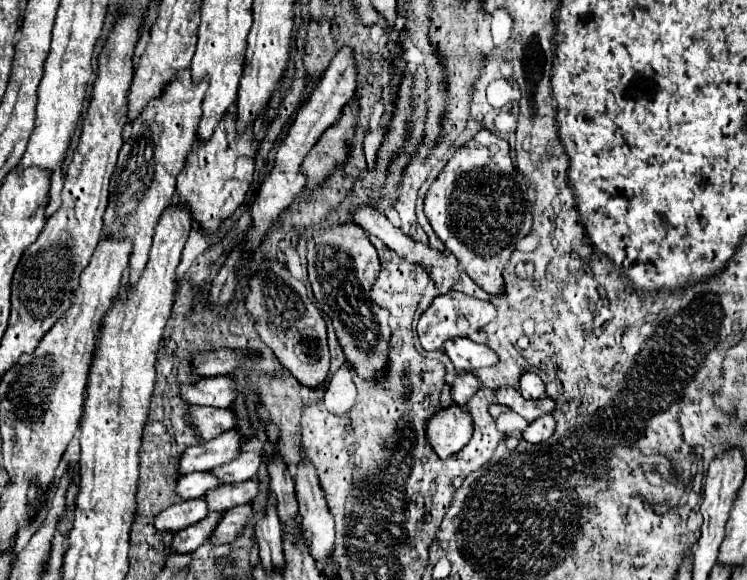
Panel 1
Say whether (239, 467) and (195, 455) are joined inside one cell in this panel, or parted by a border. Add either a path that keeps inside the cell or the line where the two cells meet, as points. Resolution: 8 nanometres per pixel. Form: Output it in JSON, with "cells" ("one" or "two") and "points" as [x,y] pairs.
{"cells":"two","points":[[210,471],[213,470],[216,466],[224,465],[226,462],[231,462],[234,458],[237,458],[241,454],[241,452]]}

